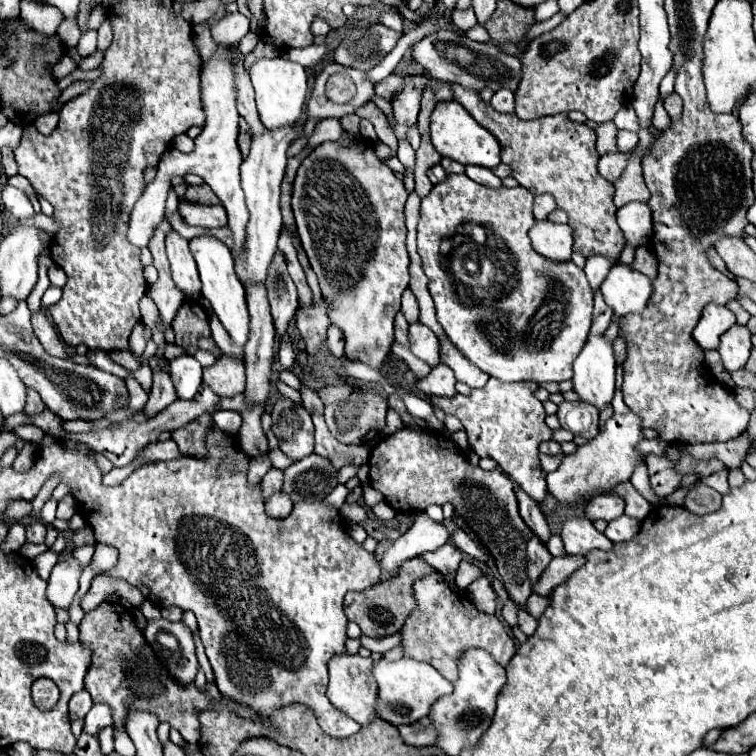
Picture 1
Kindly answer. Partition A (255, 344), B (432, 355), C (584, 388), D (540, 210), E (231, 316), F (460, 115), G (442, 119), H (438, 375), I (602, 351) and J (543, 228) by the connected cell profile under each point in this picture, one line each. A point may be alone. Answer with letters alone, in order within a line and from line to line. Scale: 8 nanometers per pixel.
A
B
C I
D
E
F G
H
J

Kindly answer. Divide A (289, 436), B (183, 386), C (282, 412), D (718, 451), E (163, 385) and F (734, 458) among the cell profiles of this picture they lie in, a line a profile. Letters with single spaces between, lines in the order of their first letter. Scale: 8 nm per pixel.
A C
B
D F
E

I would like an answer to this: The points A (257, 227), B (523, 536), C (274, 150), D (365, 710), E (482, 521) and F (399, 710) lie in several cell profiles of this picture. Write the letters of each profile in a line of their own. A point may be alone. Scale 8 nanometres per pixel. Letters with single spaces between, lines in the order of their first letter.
A C
B E
D
F

